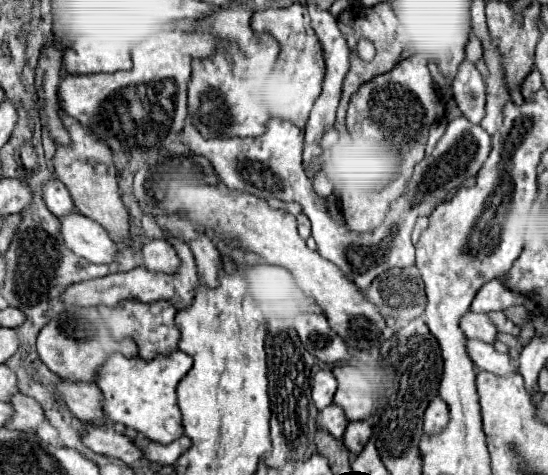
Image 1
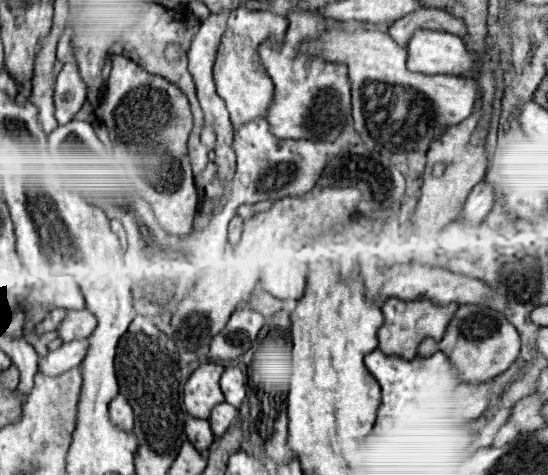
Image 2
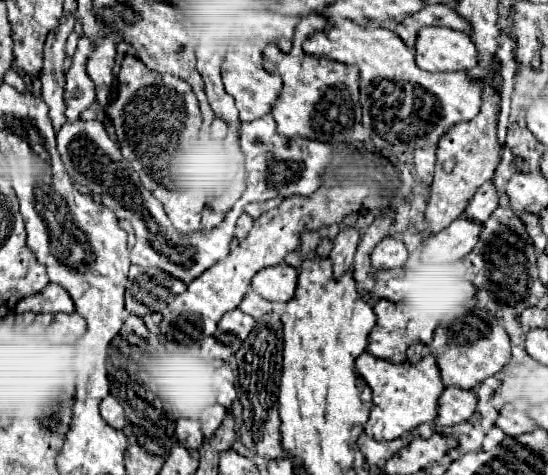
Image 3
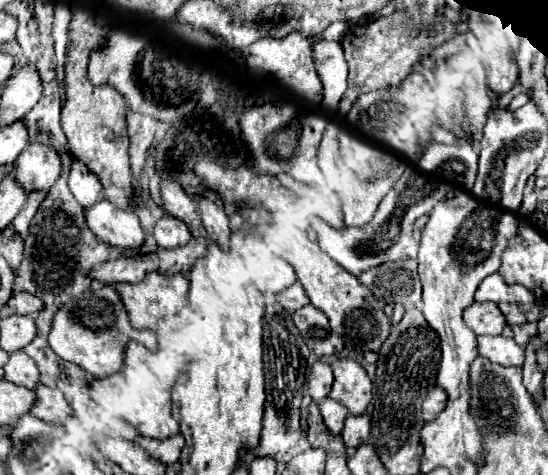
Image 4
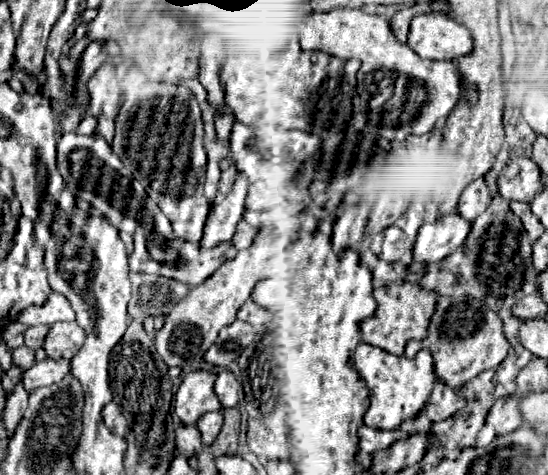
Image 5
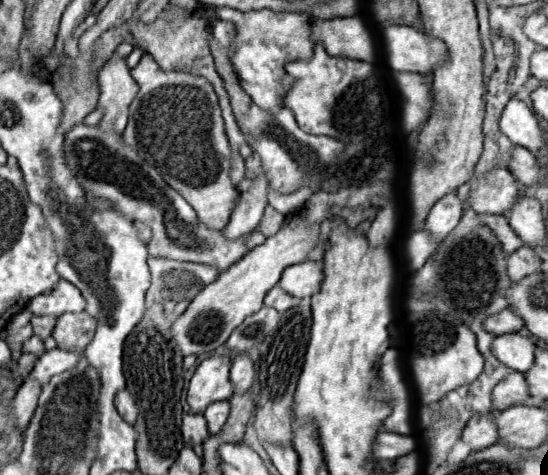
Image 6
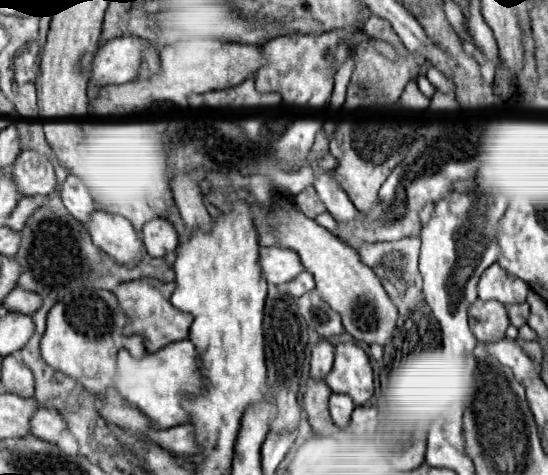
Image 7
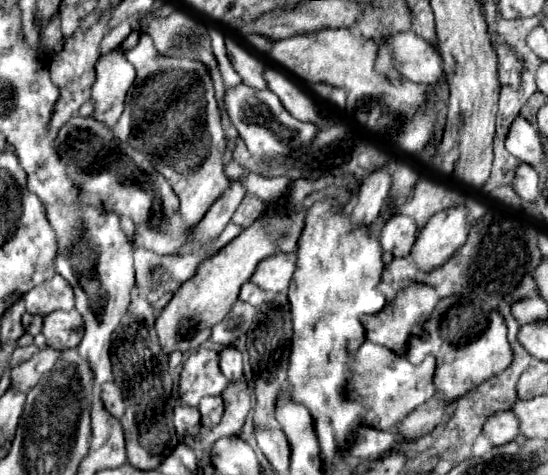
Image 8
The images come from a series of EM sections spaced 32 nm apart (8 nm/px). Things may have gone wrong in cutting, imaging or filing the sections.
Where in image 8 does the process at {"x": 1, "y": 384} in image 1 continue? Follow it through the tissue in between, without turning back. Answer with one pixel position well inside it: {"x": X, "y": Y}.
{"x": 535, "y": 381}

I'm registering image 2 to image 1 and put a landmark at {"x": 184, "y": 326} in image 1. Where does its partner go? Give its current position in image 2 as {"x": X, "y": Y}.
{"x": 372, "y": 324}

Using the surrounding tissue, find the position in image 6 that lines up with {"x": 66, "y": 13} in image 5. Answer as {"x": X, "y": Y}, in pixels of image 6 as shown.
{"x": 78, "y": 2}

